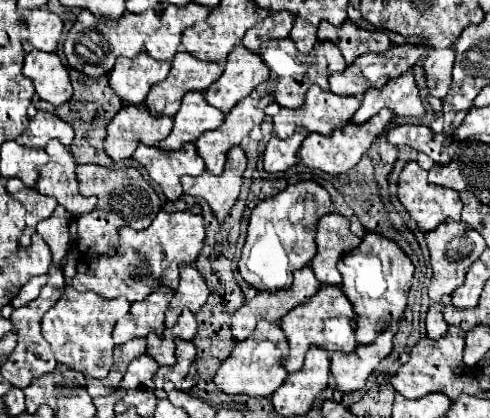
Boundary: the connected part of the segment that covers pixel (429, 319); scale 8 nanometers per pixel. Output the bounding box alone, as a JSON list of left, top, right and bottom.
[426,303,448,340]

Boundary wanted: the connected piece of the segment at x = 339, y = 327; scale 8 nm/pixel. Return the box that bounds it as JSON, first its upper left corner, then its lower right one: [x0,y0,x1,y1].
[280,285,358,373]

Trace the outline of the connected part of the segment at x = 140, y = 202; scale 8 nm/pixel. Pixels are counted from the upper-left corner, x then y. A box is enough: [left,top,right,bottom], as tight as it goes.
[76,165,162,255]

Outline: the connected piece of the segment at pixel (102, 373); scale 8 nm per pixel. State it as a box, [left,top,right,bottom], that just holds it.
[42,287,130,379]

